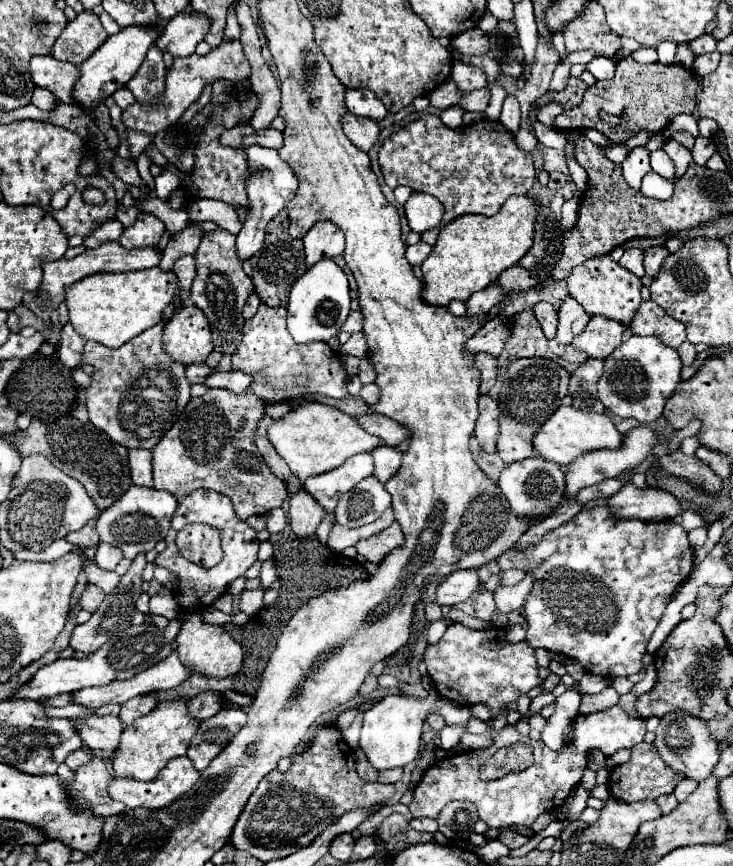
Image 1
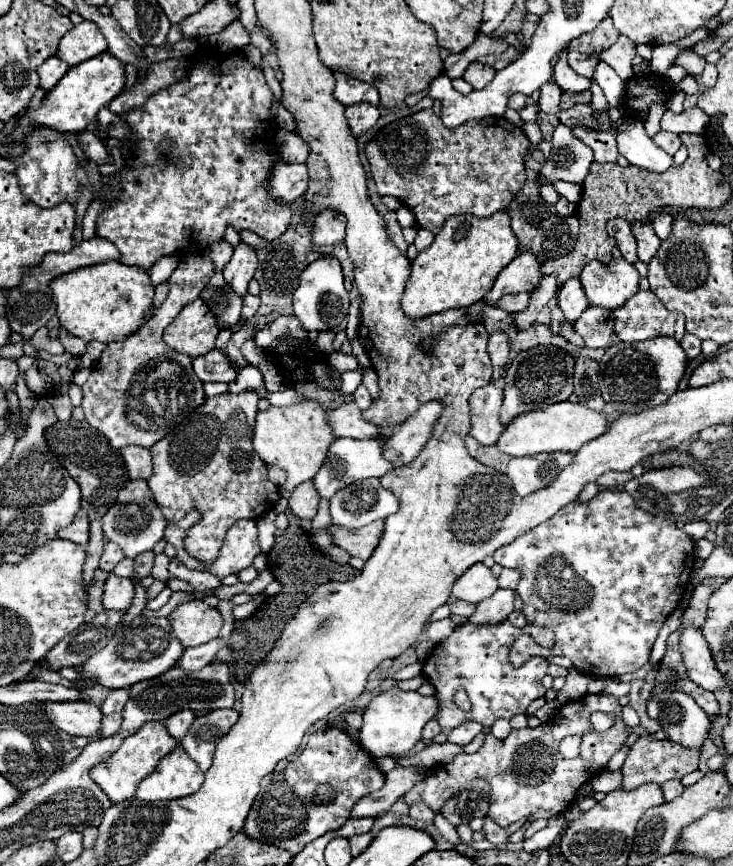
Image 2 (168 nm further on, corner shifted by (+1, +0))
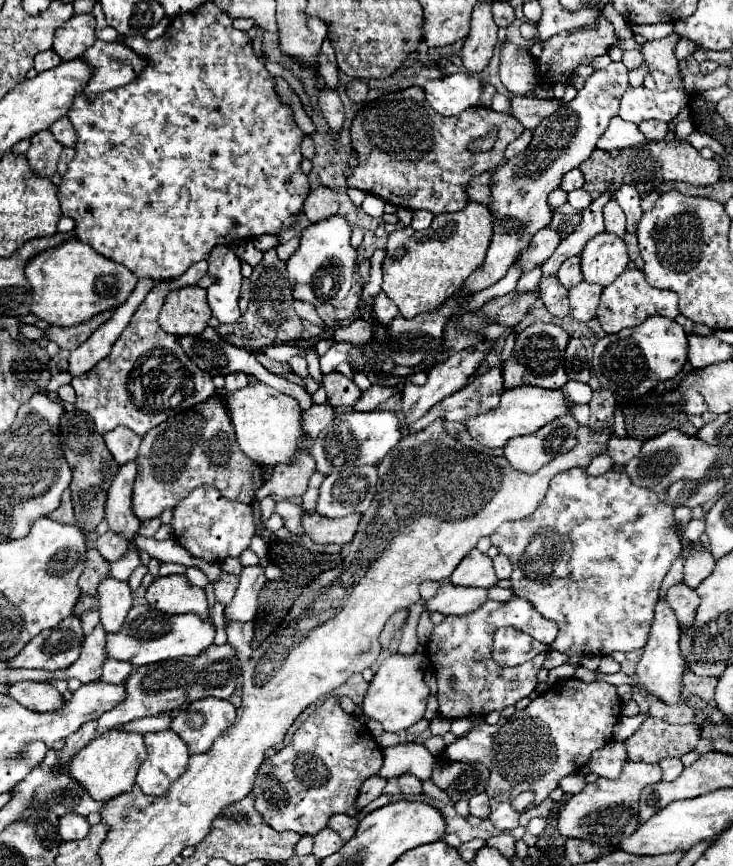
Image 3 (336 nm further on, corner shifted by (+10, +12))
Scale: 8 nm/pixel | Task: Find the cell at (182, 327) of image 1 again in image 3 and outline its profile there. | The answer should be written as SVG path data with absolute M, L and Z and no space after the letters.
M188 285L172 291L160 311L160 327L166 333L198 335L208 327L212 311L206 303L206 289Z

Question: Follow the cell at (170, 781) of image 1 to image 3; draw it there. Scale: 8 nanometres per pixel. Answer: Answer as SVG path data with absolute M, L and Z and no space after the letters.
M172 729L146 733L144 743L148 757L138 769L136 785L146 795L164 795L186 773L188 747Z

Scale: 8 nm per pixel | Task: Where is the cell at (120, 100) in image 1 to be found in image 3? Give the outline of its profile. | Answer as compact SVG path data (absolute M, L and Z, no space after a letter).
M164 16L162 21L155 25L154 27L150 28L144 35L147 40L154 40L160 36L162 36L170 24L170 18L168 16Z

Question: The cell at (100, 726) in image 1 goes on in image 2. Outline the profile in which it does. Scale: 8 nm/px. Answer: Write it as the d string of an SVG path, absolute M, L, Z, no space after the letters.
M47 701L41 705L47 719L69 735L99 737L99 723L103 713L97 705L85 701Z

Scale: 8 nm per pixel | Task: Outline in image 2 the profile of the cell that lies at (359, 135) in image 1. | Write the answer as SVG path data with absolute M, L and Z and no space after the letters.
M357 103L345 109L345 117L349 121L351 133L357 137L357 135L363 135L367 129L371 129L377 123L379 109L371 103Z

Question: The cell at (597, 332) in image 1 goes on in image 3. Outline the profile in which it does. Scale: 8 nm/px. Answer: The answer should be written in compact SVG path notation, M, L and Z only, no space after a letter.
M586 281L572 287L570 289L570 315L580 323L594 319L598 303L600 303L600 293L602 293L600 285L592 285Z

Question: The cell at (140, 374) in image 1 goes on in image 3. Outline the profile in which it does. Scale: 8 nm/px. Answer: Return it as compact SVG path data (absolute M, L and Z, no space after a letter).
M202 259L186 273L178 275L178 279L158 281L132 315L128 327L120 333L110 353L98 361L94 369L72 379L70 385L76 391L74 407L86 411L94 419L100 435L116 427L128 427L136 435L144 437L152 427L160 425L174 413L194 407L216 393L212 377L184 355L178 337L162 331L158 325L158 315L166 295L178 287L196 285L206 275L206 269L208 263Z

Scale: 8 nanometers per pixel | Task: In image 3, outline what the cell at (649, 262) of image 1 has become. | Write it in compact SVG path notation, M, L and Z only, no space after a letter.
M622 185L618 191L616 191L616 201L618 205L624 209L626 213L626 229L628 233L636 233L636 225L638 225L638 219L642 217L642 209L640 209L640 195L638 191L632 187L632 185Z

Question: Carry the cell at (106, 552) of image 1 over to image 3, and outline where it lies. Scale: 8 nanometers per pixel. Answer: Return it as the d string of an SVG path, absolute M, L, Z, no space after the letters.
M108 531L96 539L96 549L106 561L120 559L128 551L128 547L130 547L130 543L122 535L112 533L112 531Z

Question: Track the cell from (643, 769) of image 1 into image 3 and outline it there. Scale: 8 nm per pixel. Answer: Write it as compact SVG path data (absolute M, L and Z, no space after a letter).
M648 717L640 729L624 741L628 751L626 761L660 763L666 757L682 757L694 751L698 739L698 725L670 725L662 719Z

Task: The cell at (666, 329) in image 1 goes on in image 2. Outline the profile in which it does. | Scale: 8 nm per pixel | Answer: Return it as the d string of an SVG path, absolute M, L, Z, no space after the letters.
M637 291L625 305L613 311L615 335L625 343L669 335L677 341L685 335L685 317L667 311L653 291Z

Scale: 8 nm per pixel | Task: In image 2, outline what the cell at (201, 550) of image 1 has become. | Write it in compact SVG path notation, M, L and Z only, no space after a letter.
M253 391L247 393L225 393L217 397L209 397L203 405L199 405L189 419L173 433L169 439L161 439L151 447L153 455L153 475L147 479L153 501L159 505L167 523L177 523L191 509L199 509L203 519L197 527L193 527L185 539L187 551L199 557L203 563L213 563L219 555L219 547L223 545L223 537L229 527L239 519L259 519L263 511L271 511L273 503L279 501L279 489L267 479L267 467L253 451L251 435L257 415L259 397Z

